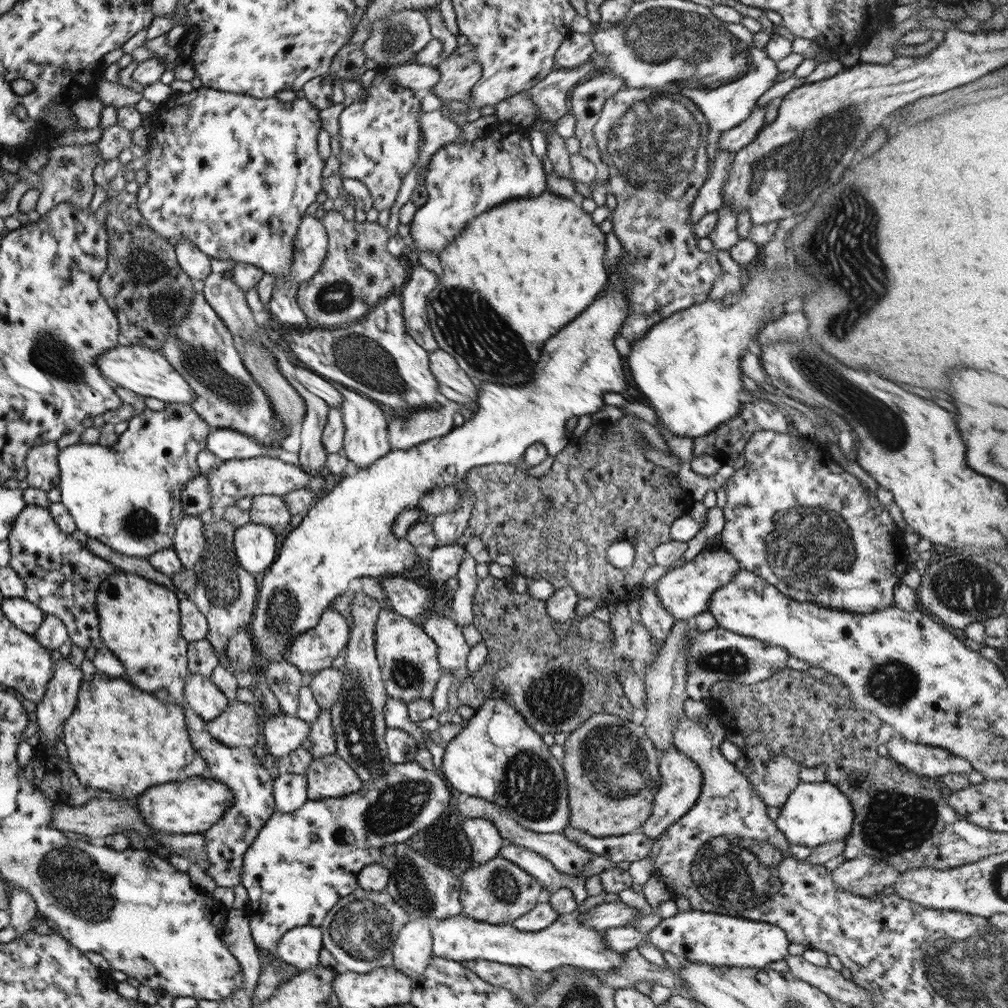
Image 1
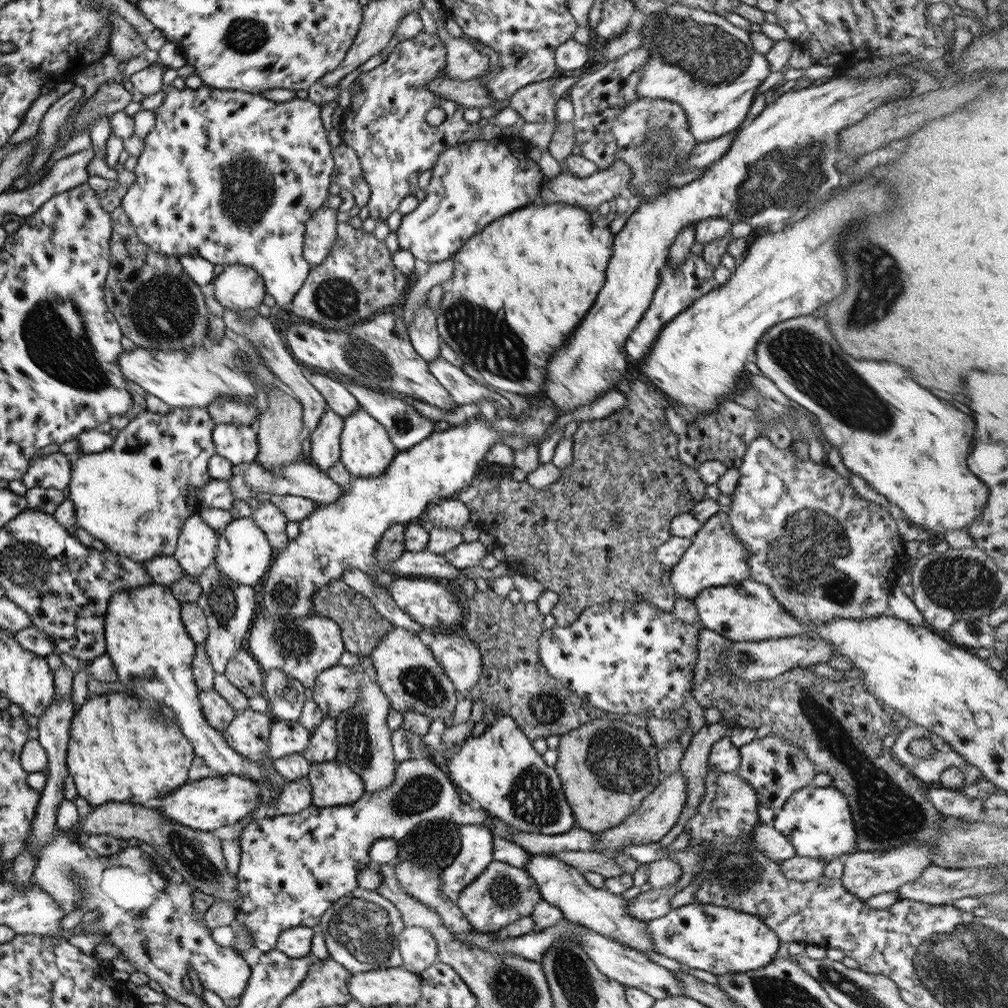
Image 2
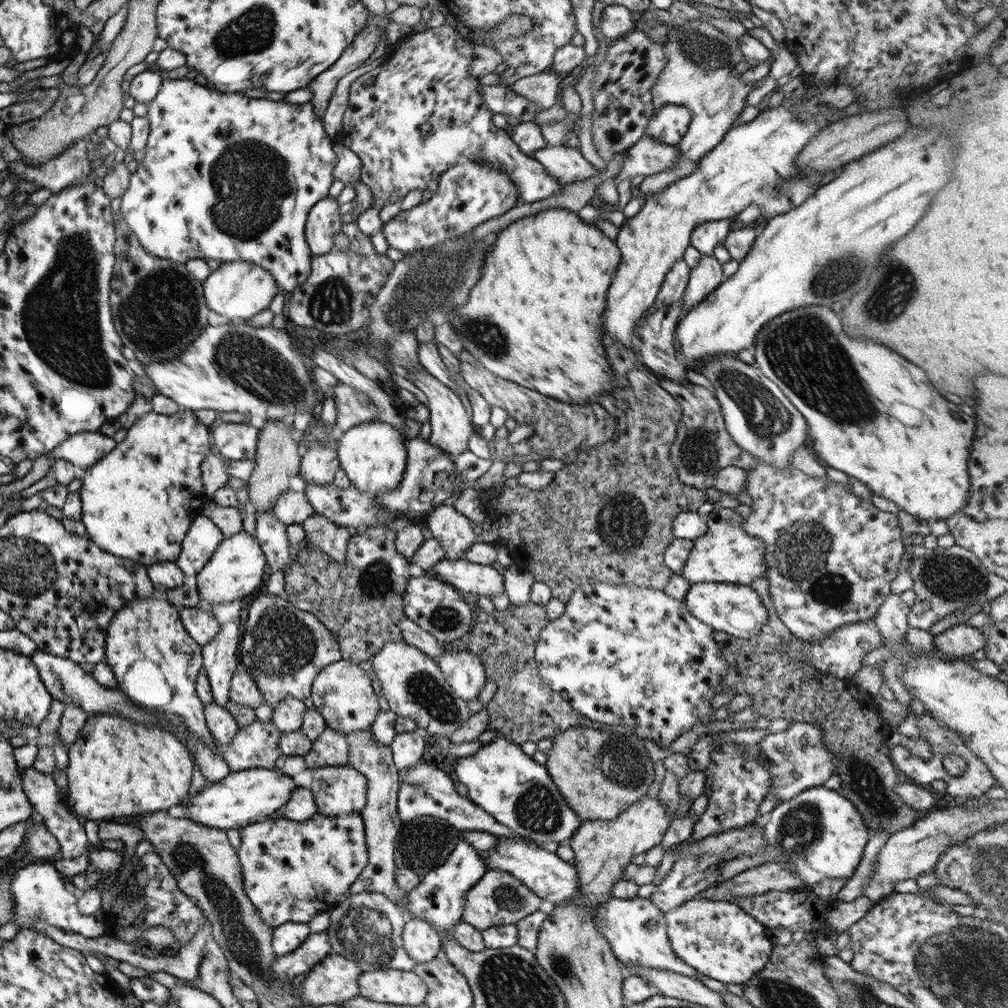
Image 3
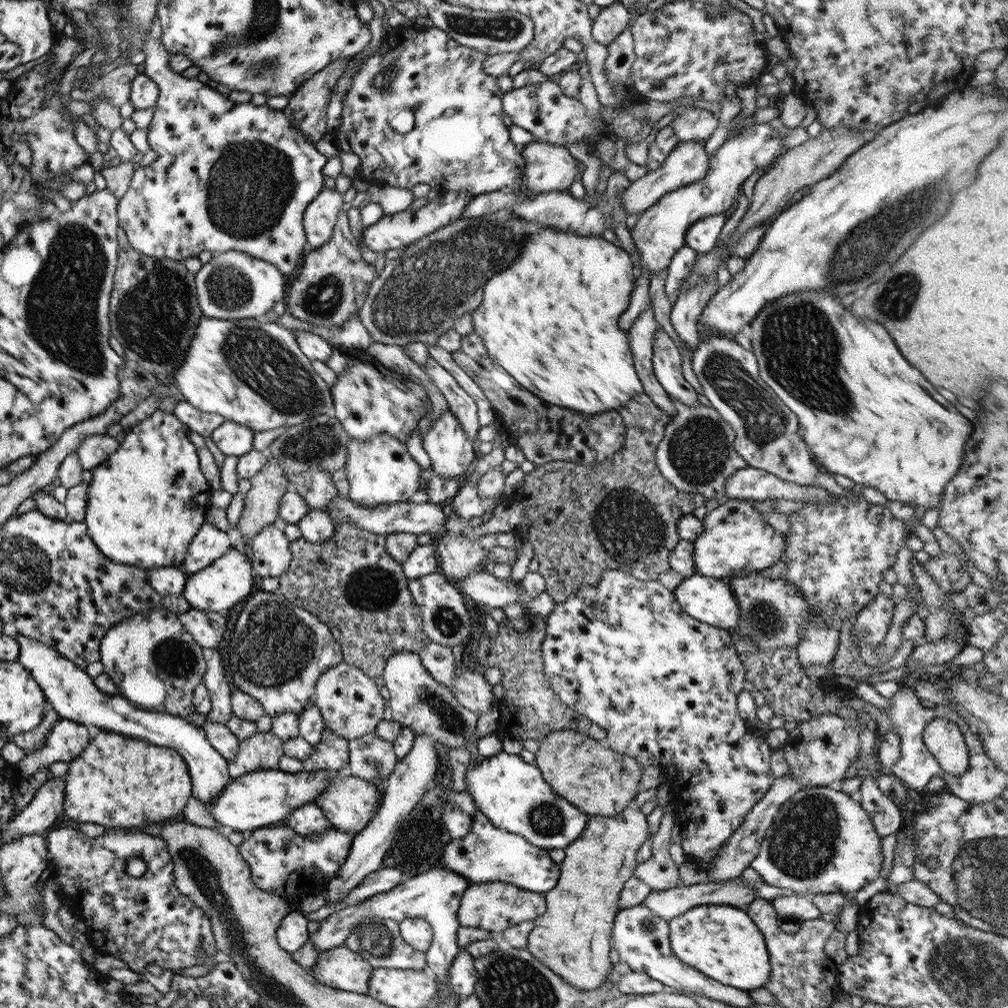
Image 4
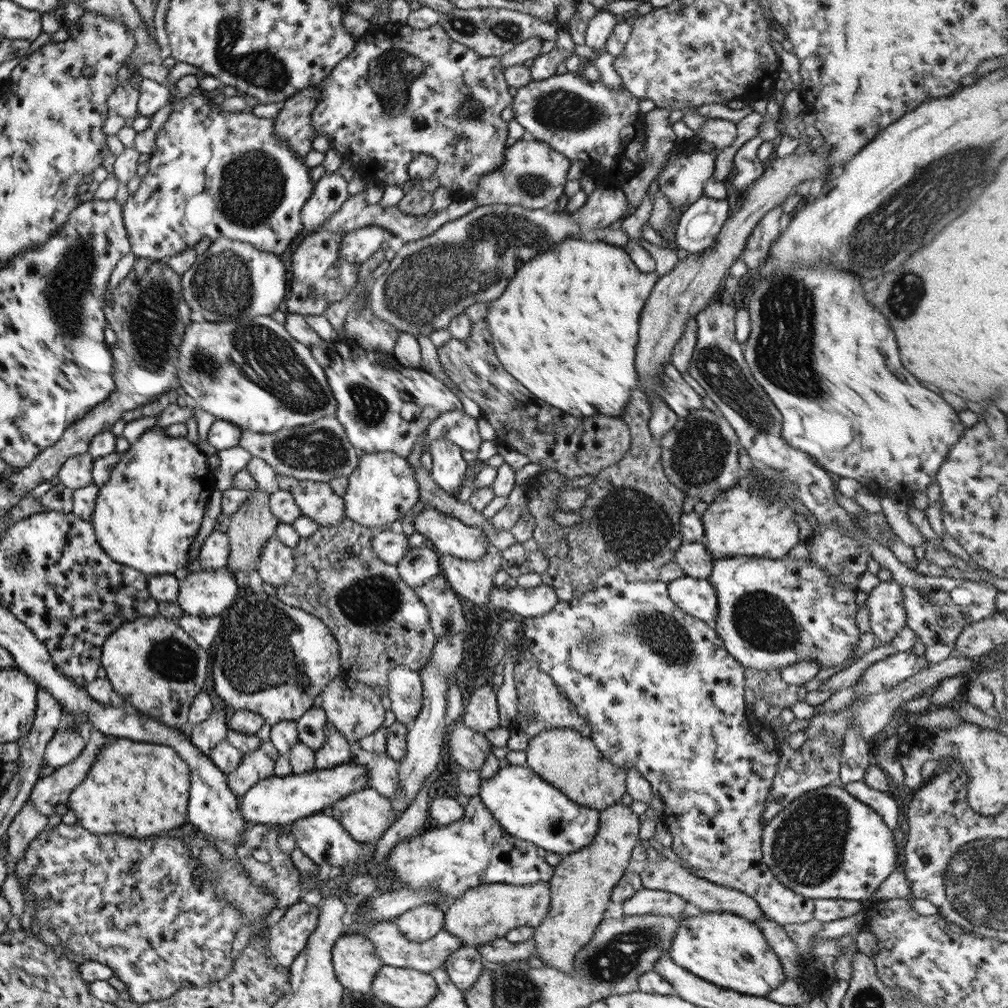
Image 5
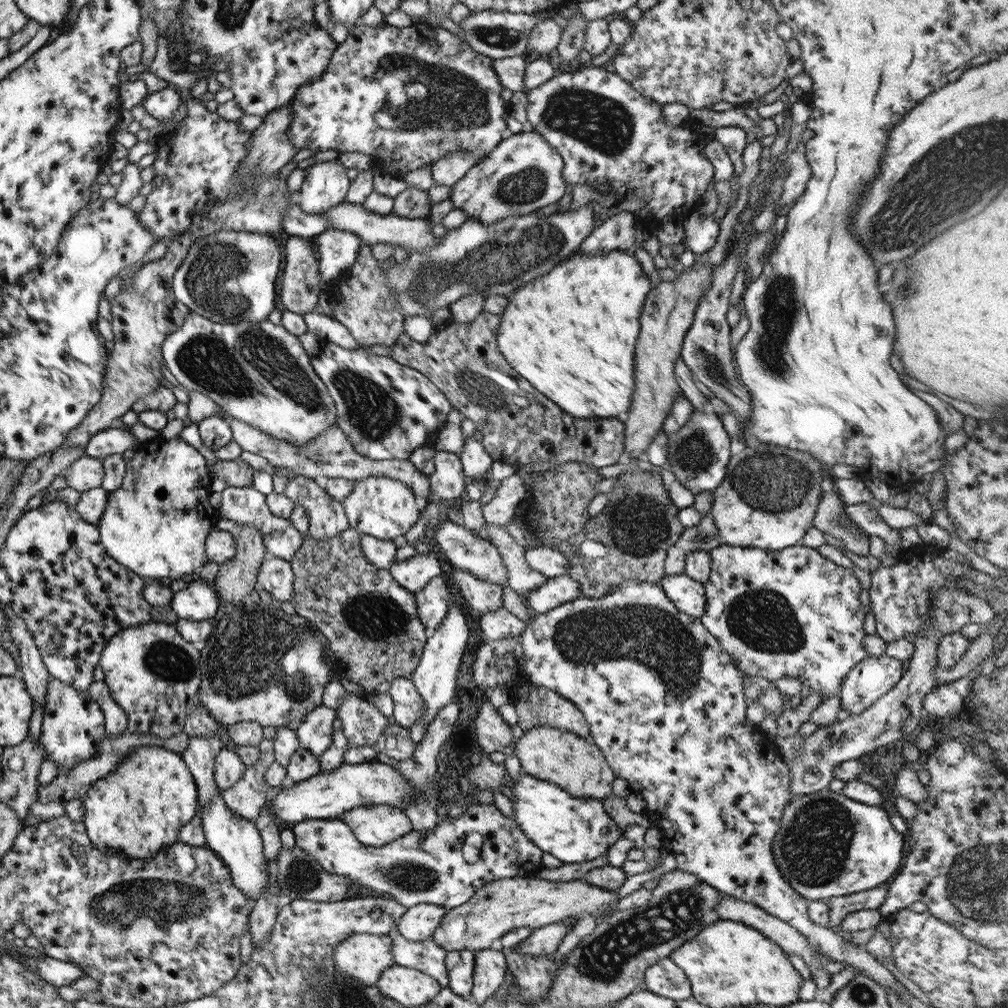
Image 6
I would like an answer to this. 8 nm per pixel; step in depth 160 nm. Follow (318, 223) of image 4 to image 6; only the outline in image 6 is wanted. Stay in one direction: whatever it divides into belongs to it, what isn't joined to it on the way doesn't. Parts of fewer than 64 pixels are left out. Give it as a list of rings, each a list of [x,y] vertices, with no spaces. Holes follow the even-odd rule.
[[[338,158],[304,168],[304,178],[295,202],[307,214],[321,214],[343,202],[349,186],[345,167]]]

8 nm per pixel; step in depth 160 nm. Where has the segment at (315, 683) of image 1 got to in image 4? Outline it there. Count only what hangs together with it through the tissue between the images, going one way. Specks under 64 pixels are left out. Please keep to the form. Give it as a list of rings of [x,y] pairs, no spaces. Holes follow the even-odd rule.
[[[343,662],[328,668],[319,676],[312,699],[319,709],[324,728],[348,741],[373,733],[386,707],[384,692],[377,688],[373,680],[353,665]]]

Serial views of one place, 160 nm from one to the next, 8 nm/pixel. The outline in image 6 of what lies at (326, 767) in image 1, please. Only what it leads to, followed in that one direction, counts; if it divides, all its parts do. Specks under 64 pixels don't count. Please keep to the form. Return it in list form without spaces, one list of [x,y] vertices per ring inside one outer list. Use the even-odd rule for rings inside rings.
[[[386,804],[358,806],[340,817],[363,846],[383,846],[412,831],[401,809]]]

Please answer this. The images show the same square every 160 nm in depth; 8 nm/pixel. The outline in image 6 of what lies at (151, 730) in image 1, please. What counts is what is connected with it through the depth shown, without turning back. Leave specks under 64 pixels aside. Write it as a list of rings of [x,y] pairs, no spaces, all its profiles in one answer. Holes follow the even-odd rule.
[[[138,746],[113,772],[89,786],[85,799],[80,799],[84,808],[82,823],[88,839],[99,852],[114,851],[129,858],[145,860],[178,841],[181,826],[197,814],[197,795],[193,777],[180,755],[162,746]]]

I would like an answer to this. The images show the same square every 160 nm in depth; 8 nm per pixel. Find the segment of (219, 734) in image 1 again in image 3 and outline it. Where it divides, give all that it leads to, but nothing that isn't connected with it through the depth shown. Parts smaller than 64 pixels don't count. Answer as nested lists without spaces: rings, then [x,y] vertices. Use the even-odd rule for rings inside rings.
[[[254,719],[251,725],[237,728],[232,739],[219,750],[230,772],[250,768],[271,769],[282,754],[278,736],[273,722]]]

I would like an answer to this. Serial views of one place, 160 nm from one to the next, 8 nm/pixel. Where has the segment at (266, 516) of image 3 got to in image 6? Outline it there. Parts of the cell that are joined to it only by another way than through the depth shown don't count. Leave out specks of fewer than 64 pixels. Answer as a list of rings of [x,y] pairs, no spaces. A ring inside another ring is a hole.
[[[272,554],[265,556],[256,576],[256,583],[259,583],[262,590],[269,593],[271,599],[277,602],[289,602],[293,596],[293,580],[290,562]]]

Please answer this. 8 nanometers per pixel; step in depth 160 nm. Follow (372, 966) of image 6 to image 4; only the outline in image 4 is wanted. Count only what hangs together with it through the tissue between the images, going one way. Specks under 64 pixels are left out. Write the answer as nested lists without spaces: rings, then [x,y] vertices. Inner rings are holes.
[[[341,945],[321,951],[310,974],[315,981],[327,988],[366,994],[367,981],[373,970],[359,954]]]

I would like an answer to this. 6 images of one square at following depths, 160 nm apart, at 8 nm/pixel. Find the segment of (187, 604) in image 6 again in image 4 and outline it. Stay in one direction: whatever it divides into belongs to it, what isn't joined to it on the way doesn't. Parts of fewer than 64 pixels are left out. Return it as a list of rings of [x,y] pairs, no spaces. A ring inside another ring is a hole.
[[[230,546],[227,552],[216,558],[209,566],[188,575],[182,591],[182,596],[191,609],[219,612],[231,608],[239,601],[245,601],[253,588],[251,574],[252,563],[244,552],[239,552]]]

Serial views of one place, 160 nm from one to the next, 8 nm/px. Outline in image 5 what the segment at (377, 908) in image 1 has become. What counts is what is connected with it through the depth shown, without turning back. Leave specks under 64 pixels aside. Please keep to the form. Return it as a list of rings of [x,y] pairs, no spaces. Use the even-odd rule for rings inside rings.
[[[378,921],[375,925],[369,927],[369,931],[363,935],[369,939],[375,948],[375,956],[381,960],[385,966],[393,966],[393,968],[411,968],[418,972],[431,973],[433,969],[444,965],[445,960],[449,954],[459,950],[463,943],[455,937],[451,937],[447,931],[439,931],[433,938],[428,939],[426,942],[410,942],[407,941],[397,929],[393,921]]]

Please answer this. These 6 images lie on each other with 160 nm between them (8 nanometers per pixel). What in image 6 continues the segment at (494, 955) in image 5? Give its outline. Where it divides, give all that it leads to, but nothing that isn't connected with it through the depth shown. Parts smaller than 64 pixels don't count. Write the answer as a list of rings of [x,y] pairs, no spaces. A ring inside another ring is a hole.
[[[564,922],[549,924],[533,930],[527,939],[510,951],[527,954],[527,956],[551,955],[566,936],[565,933],[567,933],[567,926]]]

